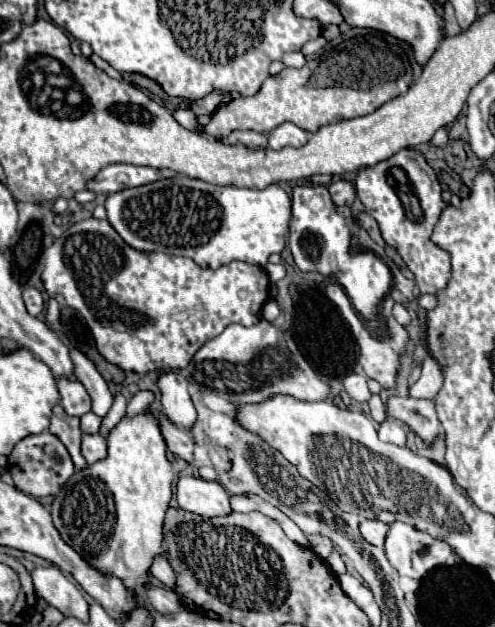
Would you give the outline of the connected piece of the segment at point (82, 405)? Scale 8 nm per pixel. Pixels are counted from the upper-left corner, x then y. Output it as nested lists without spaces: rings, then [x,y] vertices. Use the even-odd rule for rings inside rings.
[[[59,377],[57,379],[57,387],[61,397],[61,405],[69,415],[85,415],[91,409],[91,397],[87,393],[87,389],[83,387],[83,383],[79,381],[71,381],[67,377]]]

